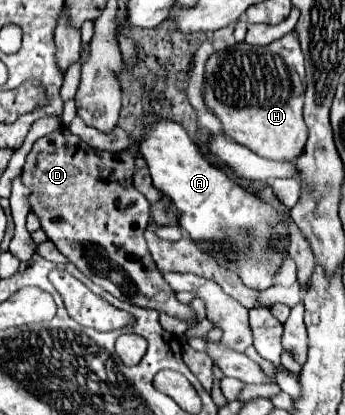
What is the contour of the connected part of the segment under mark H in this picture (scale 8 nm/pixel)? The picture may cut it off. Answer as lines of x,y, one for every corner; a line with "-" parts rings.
295,33
257,47
237,43
231,49
213,55
205,63
205,105
219,117
223,133
233,141
249,147
253,153
293,161
305,147
307,127
303,123
305,67
299,39

